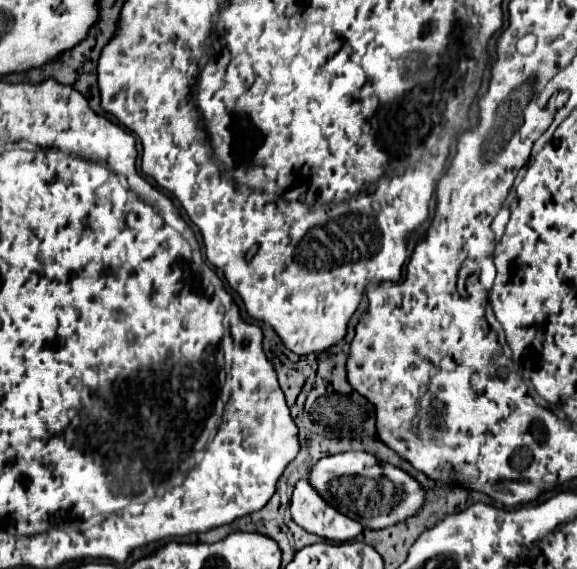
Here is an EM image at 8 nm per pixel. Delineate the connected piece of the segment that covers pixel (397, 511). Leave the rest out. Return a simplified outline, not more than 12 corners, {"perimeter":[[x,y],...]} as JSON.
{"perimeter":[[367,452],[325,456],[307,480],[373,530],[407,520],[425,492]]}

